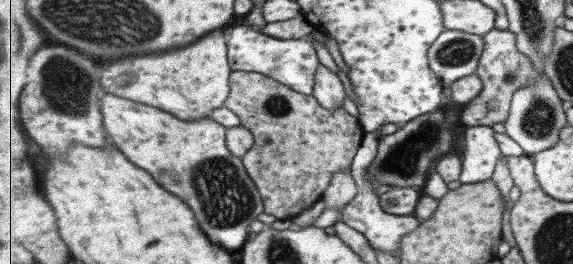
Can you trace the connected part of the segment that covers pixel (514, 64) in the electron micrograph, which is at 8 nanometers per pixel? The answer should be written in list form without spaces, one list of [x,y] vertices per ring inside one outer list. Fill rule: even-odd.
[[[496,28],[485,34],[483,39],[485,40],[485,48],[476,74],[483,80],[485,87],[478,98],[465,105],[459,116],[458,124],[464,125],[466,128],[505,124],[510,116],[509,112],[515,94],[520,88],[533,85],[540,76],[532,59],[524,53],[520,53],[516,33]]]

